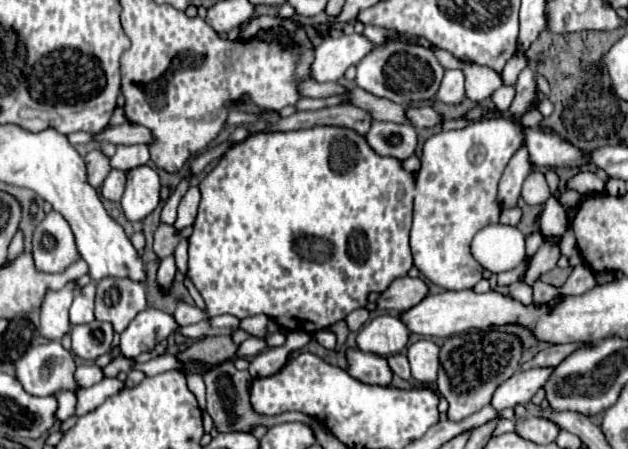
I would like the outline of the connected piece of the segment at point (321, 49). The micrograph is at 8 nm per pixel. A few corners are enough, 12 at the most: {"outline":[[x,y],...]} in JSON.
{"outline":[[358,33],[324,39],[314,47],[308,75],[338,81],[358,65],[372,43]]}

